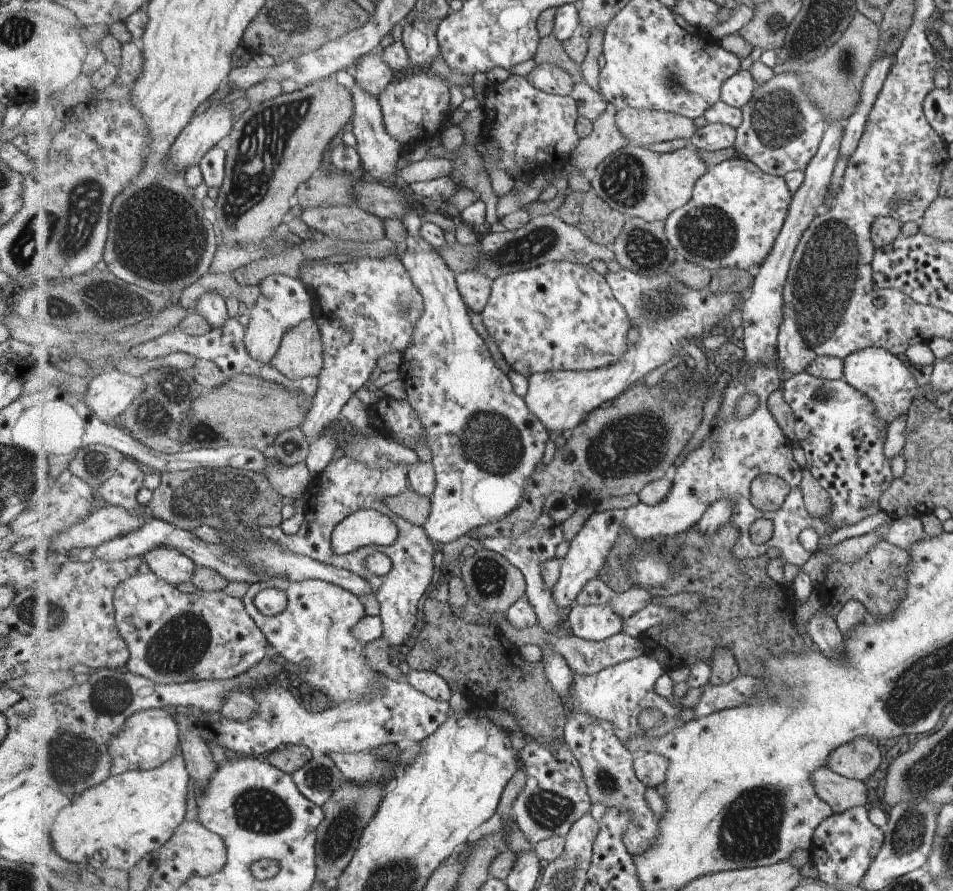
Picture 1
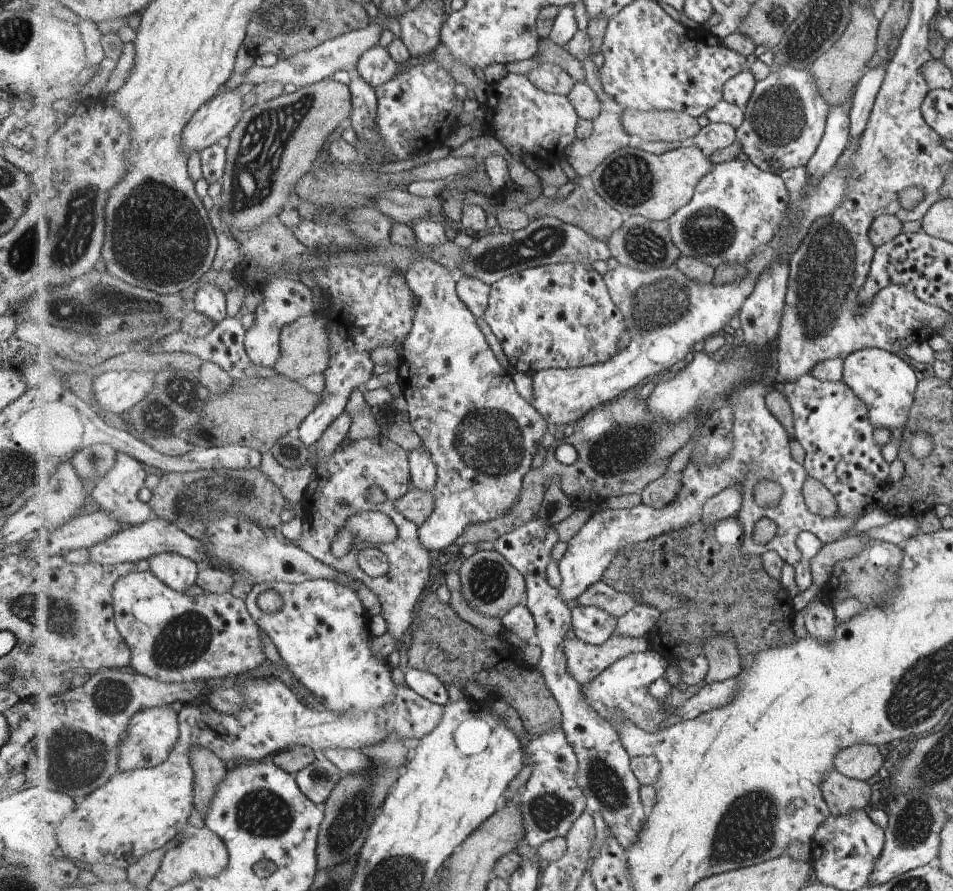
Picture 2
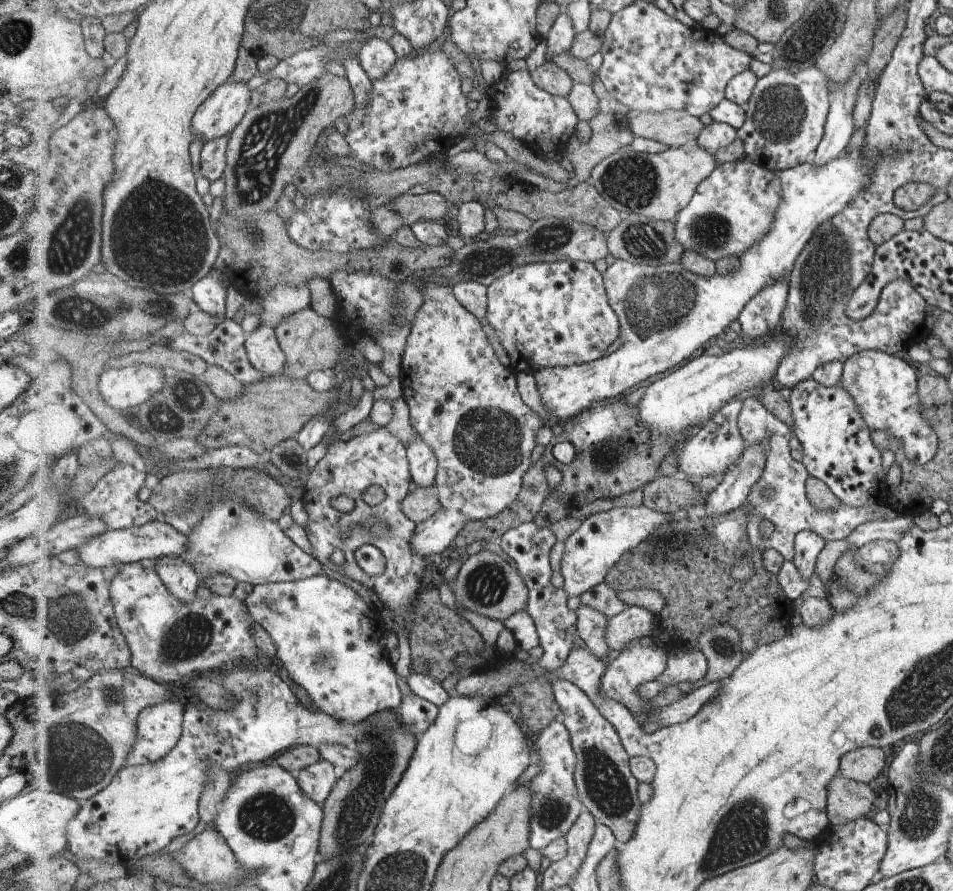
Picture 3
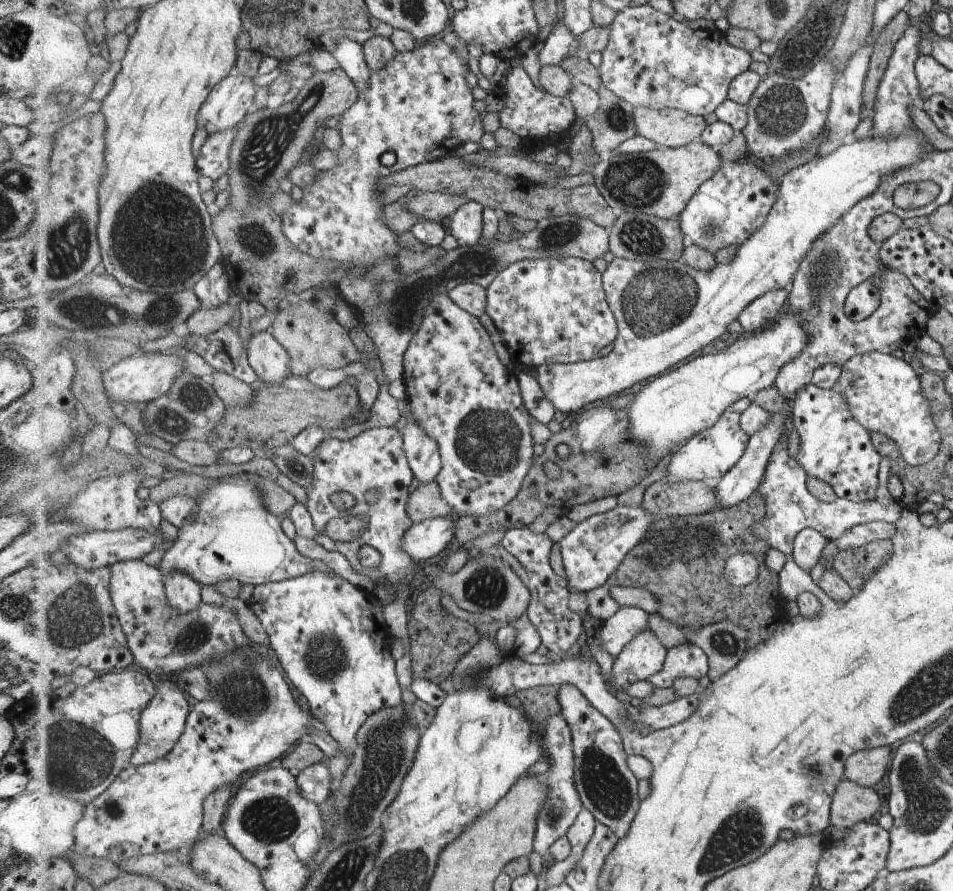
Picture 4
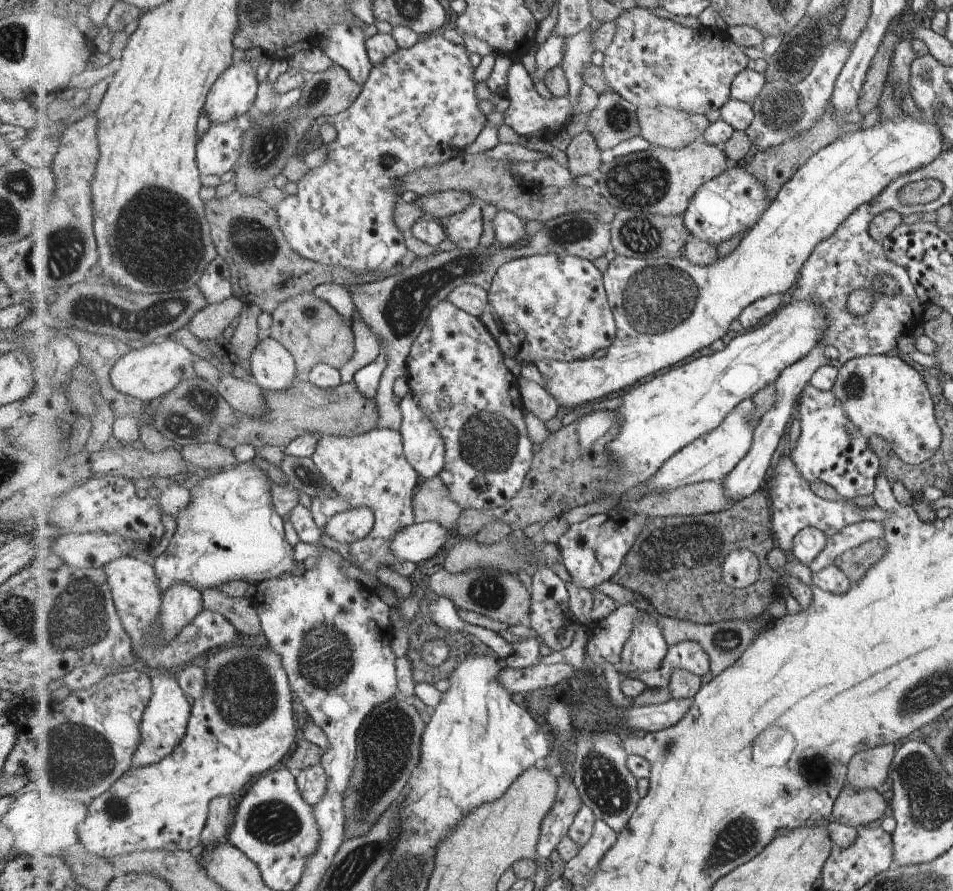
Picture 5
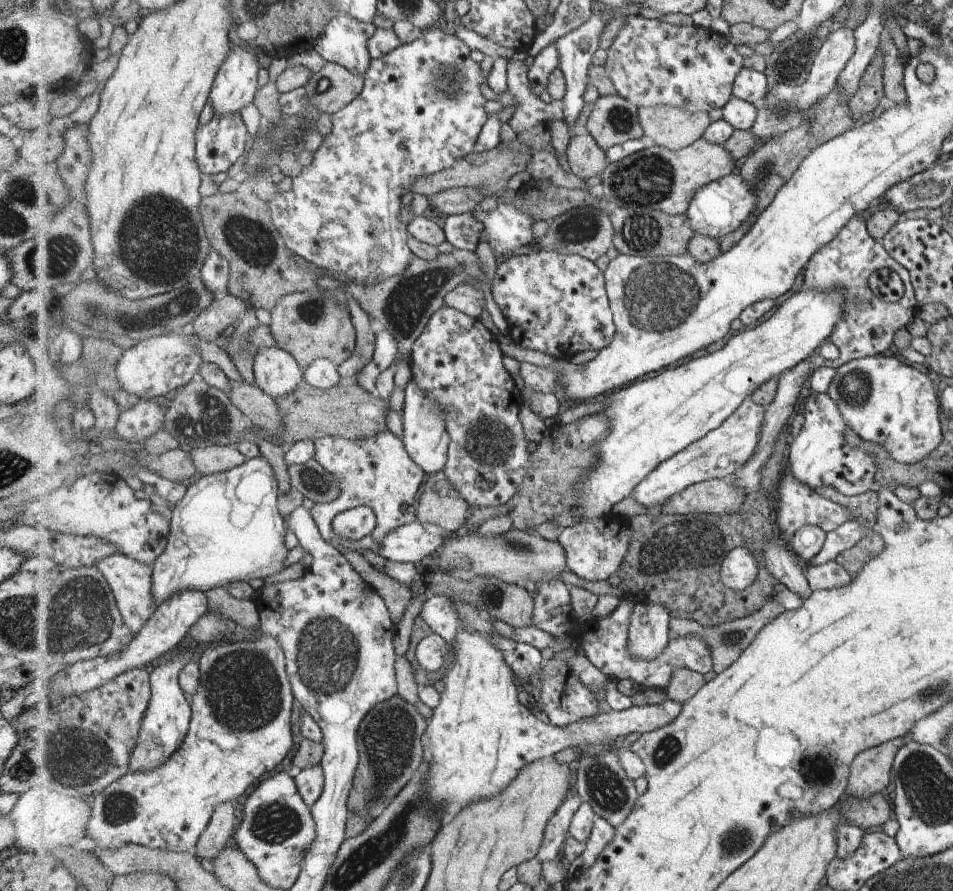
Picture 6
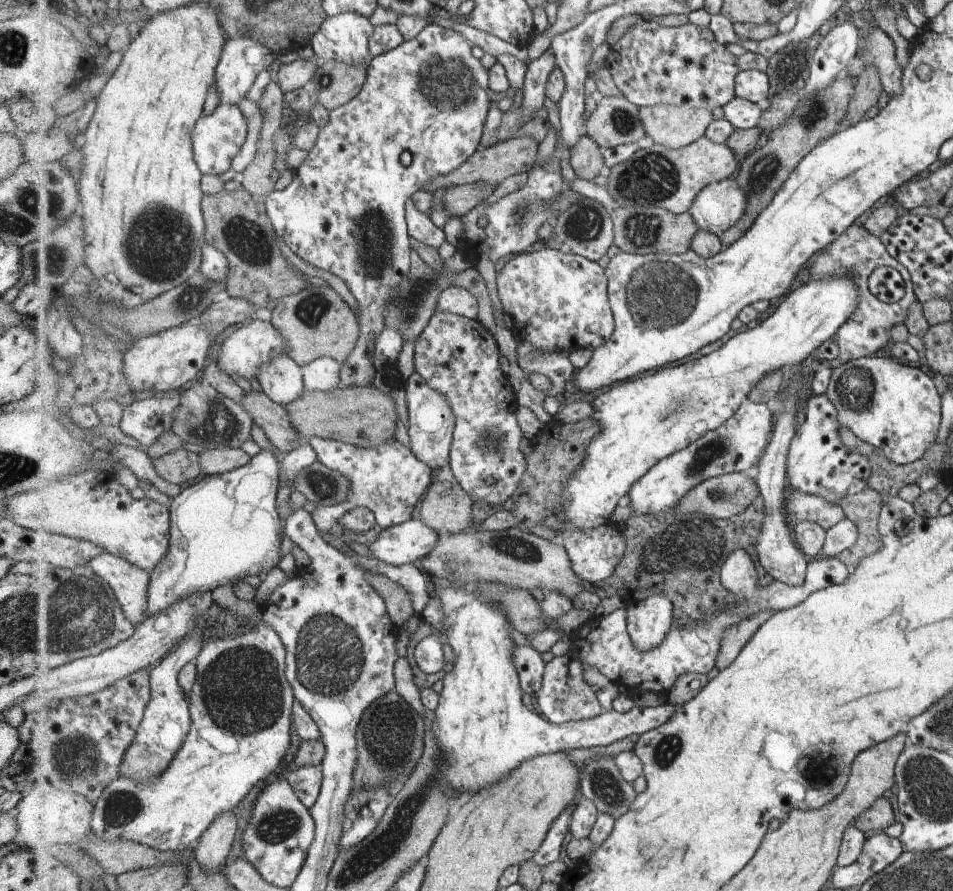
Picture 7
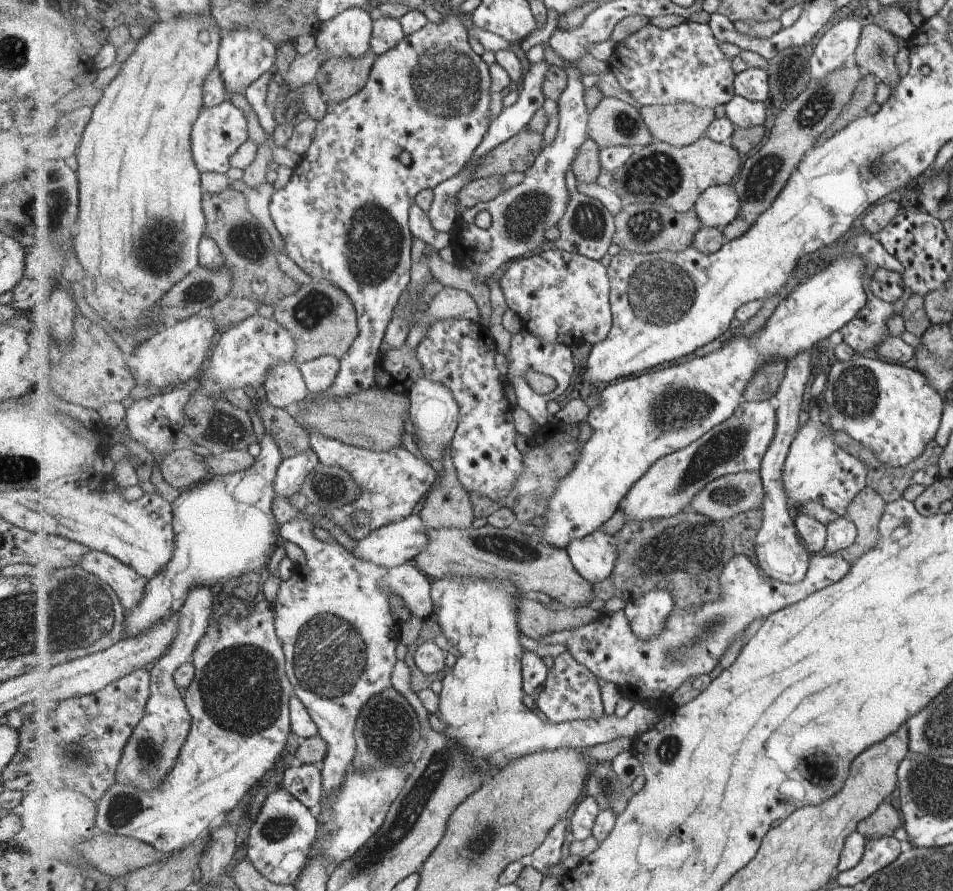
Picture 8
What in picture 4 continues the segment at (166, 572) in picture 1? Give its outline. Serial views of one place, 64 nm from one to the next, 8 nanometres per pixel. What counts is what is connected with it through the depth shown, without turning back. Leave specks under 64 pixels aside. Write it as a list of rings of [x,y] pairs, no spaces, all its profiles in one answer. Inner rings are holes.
[[[173,571],[168,575],[163,574],[163,577],[170,605],[178,615],[190,613],[200,605],[201,584],[196,578],[185,571]]]

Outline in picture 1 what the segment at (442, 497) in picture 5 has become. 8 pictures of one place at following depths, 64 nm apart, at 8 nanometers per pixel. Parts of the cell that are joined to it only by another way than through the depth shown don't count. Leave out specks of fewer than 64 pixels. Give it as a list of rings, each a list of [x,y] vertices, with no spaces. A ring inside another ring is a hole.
[[[411,488],[387,498],[387,504],[392,515],[400,516],[407,522],[420,527],[426,525],[432,509],[431,498],[422,497]]]

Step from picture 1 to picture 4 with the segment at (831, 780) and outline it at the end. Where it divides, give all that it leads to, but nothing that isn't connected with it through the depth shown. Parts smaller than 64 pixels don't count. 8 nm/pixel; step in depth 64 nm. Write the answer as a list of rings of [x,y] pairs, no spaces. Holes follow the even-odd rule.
[[[841,781],[832,802],[833,829],[844,830],[861,821],[875,820],[881,808],[881,798],[871,787],[849,781]]]

